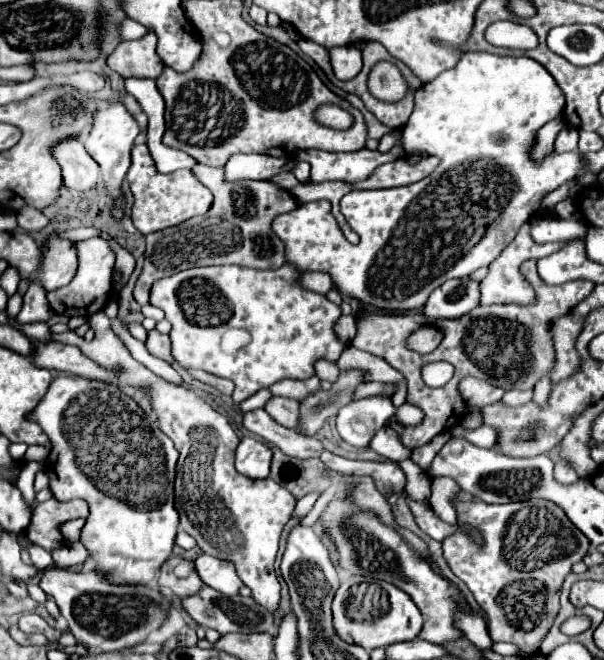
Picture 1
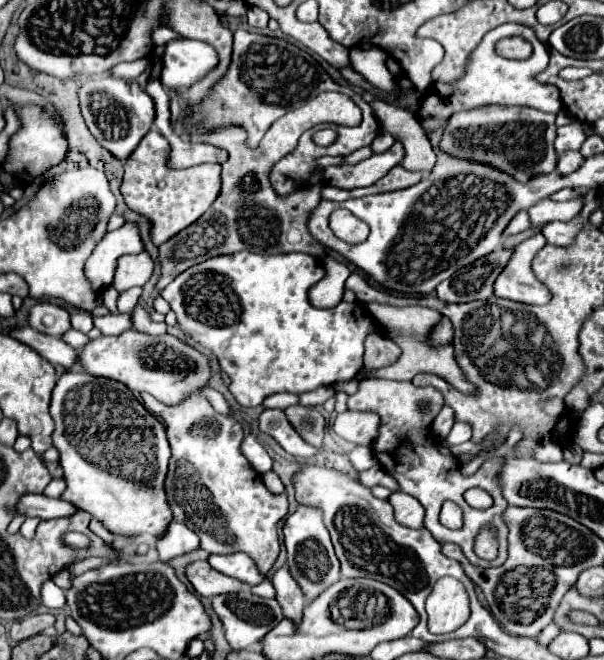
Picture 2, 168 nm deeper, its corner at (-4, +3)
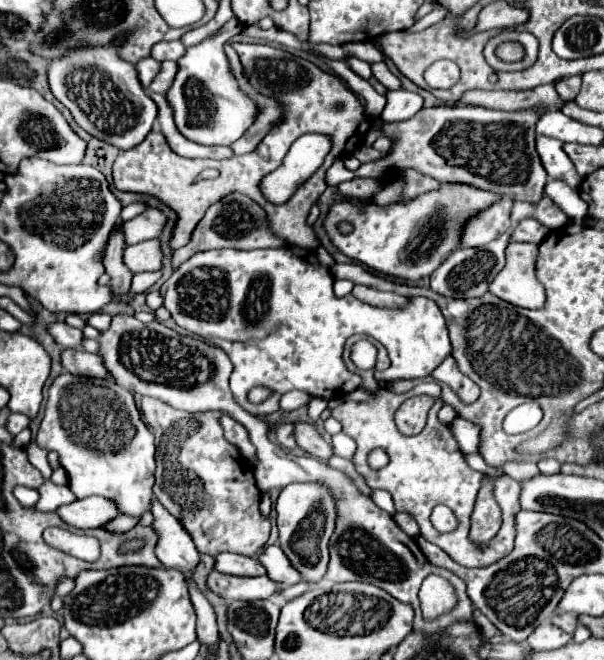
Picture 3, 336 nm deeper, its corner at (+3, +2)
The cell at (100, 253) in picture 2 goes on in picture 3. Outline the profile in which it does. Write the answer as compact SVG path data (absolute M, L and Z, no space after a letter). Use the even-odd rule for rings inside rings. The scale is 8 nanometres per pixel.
M150 208L144 214L128 220L122 224L122 232L126 232L126 244L138 244L150 238L158 238L162 234L162 228L166 226L168 216L164 210Z

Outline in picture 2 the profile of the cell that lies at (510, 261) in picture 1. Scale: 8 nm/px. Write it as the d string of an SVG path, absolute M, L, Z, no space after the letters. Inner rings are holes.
M543 233L533 235L529 241L523 241L511 255L505 269L495 281L495 295L511 301L521 301L527 305L545 305L551 299L549 289L537 281L531 271L533 255L546 245Z

